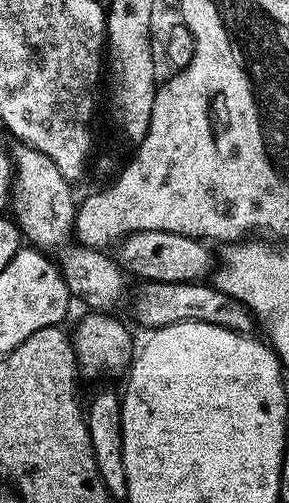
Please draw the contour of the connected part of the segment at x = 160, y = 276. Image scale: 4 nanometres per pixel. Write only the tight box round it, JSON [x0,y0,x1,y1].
[115,231,215,282]

